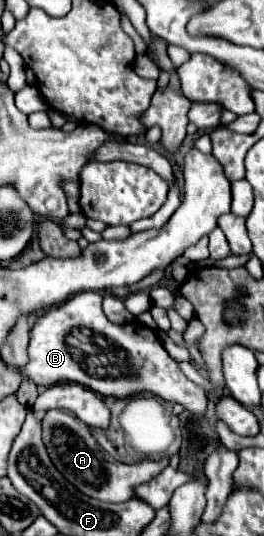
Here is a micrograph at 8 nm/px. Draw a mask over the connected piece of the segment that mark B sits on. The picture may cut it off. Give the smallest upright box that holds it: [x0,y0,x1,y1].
[26,291,206,413]

